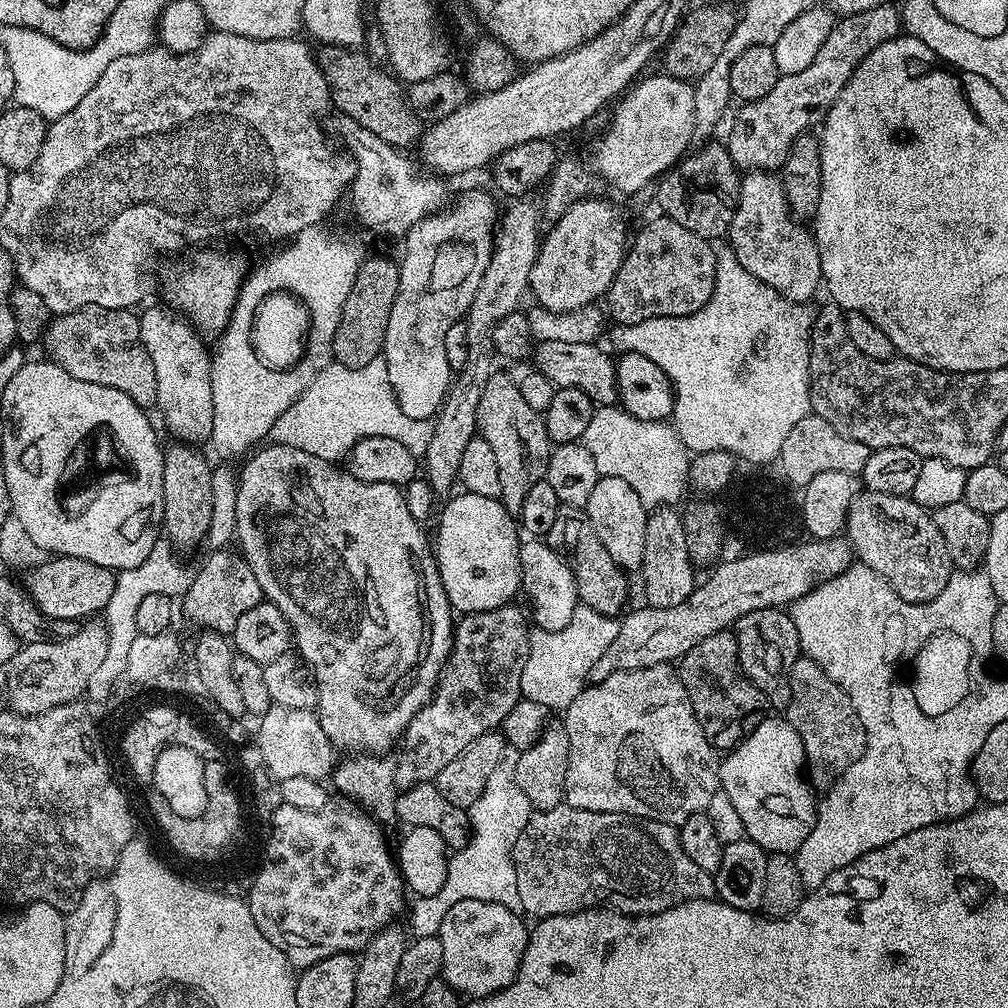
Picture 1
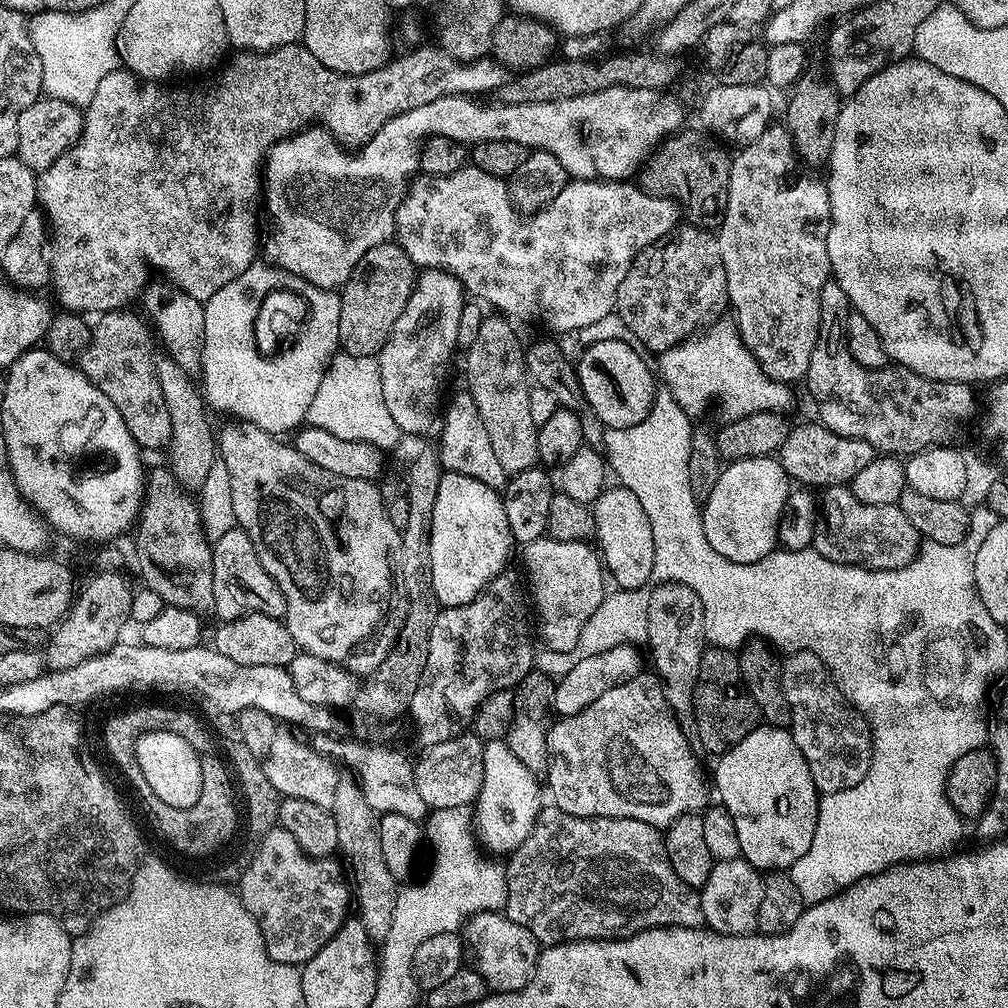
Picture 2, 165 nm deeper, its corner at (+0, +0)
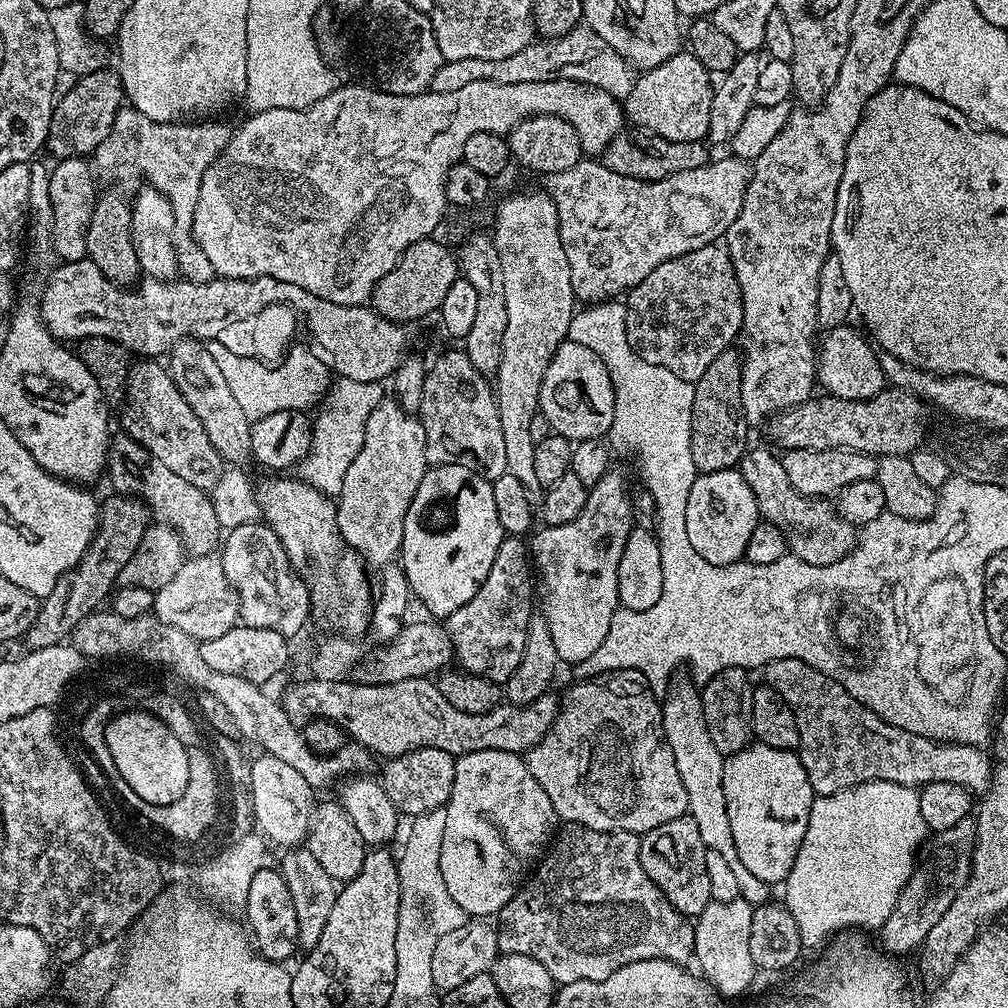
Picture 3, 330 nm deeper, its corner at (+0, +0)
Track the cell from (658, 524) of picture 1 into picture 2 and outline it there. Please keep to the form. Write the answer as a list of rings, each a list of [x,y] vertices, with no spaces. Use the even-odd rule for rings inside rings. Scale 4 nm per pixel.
[[[660,586],[648,600],[647,647],[652,647],[652,664],[655,675],[664,686],[664,697],[681,728],[695,729],[696,707],[694,694],[698,682],[698,670],[702,666],[702,654],[706,647],[704,635],[704,611],[698,594],[683,586]]]

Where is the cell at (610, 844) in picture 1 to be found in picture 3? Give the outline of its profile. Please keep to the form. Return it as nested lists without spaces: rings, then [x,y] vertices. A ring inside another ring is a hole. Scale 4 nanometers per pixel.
[[[581,824],[561,827],[546,855],[498,913],[499,920],[496,937],[501,953],[526,954],[526,958],[542,962],[557,985],[605,980],[614,970],[639,960],[669,960],[687,965],[694,956],[695,923],[674,910],[662,890],[642,870],[640,836],[635,832],[599,832]]]

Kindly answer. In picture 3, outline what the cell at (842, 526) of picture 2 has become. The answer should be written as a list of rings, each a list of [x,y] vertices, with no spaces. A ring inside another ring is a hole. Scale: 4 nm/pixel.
[[[749,447],[738,469],[757,499],[761,517],[782,530],[791,555],[802,562],[810,562],[810,566],[830,566],[846,558],[846,554],[850,554],[856,547],[857,525],[841,518],[827,499],[803,496],[796,492],[794,486],[790,486],[790,478],[786,478],[783,459],[779,455],[775,456],[770,449]]]

